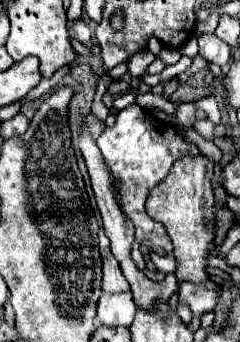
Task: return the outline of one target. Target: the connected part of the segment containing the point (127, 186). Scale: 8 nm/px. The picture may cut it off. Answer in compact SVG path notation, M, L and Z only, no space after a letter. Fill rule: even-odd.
M135 103L117 113L115 125L107 127L107 131L103 131L99 135L97 147L99 147L99 151L105 159L105 165L109 167L109 173L113 177L113 187L117 191L115 197L117 197L123 213L135 225L135 243L133 243L133 251L131 251L133 261L139 269L145 269L145 259L143 259L143 253L141 253L143 241L149 241L149 243L153 243L161 249L167 249L167 245L171 245L167 241L165 227L159 221L151 219L145 211L145 201L151 193L151 187L159 185L167 177L167 171L169 171L169 167L173 165L175 159L179 159L187 151L195 153L199 149L195 145L183 141L173 125L157 119L147 109L141 109Z

